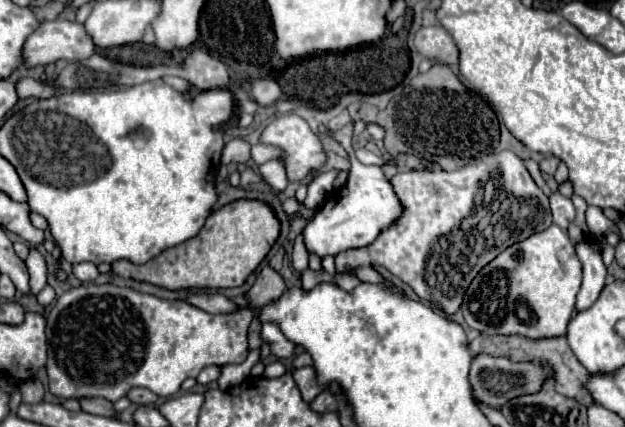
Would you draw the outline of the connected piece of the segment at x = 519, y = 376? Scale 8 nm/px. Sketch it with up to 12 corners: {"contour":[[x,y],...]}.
{"contour":[[476,354],[472,398],[500,410],[540,392],[554,370],[546,362],[512,362]]}

